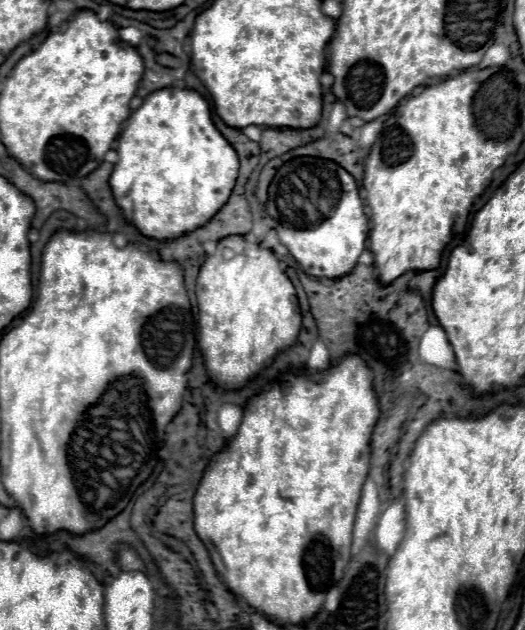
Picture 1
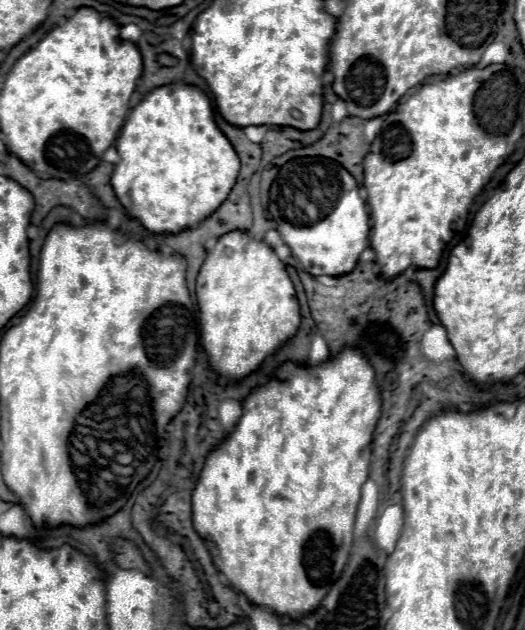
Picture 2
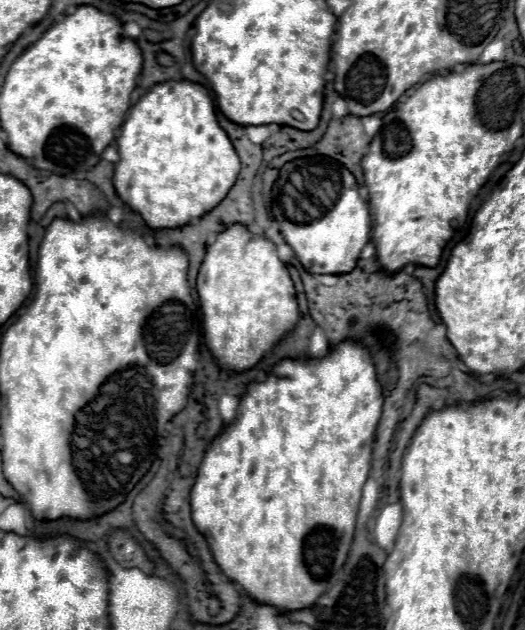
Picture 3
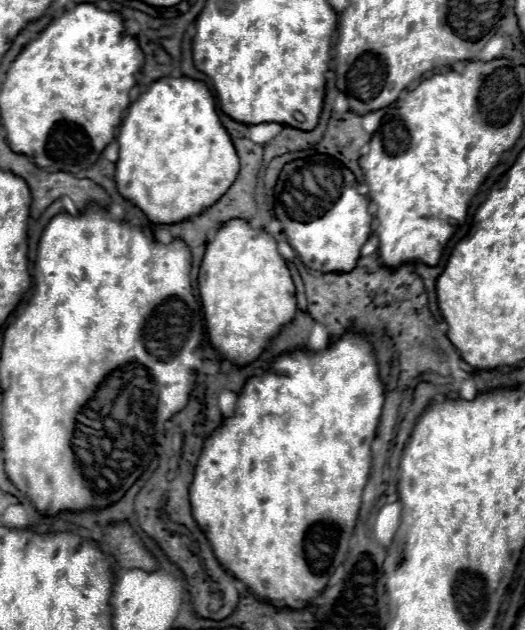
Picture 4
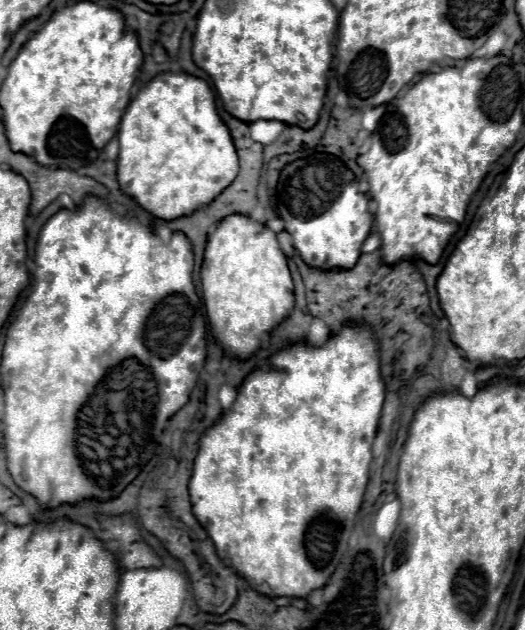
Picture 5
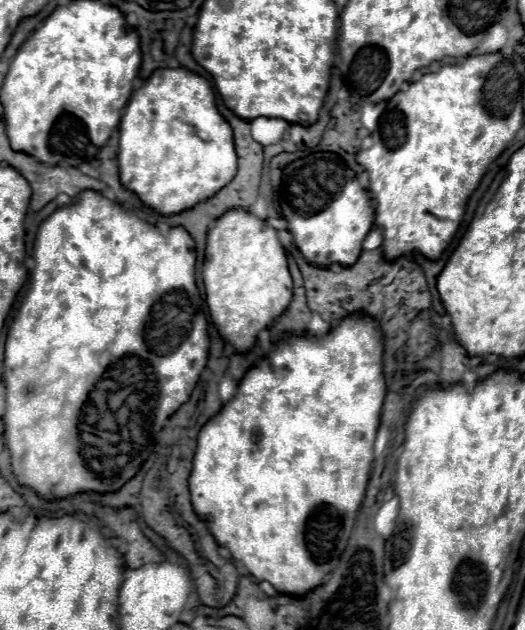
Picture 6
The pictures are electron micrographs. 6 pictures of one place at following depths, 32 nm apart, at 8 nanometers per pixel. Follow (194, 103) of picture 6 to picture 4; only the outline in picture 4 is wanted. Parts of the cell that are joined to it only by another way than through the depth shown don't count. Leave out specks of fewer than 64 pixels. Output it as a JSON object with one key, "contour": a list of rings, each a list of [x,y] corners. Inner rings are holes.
{"contour":[[[184,76],[156,80],[140,94],[126,110],[116,142],[120,146],[116,188],[156,226],[202,214],[228,192],[240,172],[236,148],[218,120],[208,86]]]}

